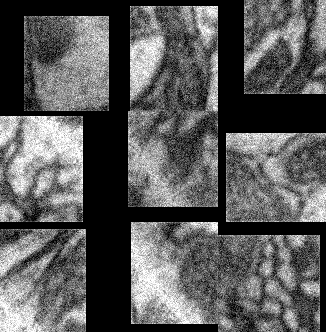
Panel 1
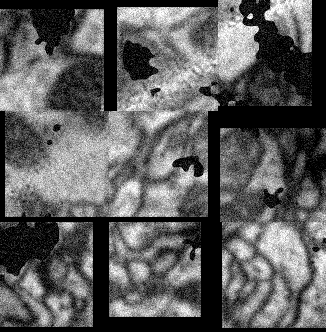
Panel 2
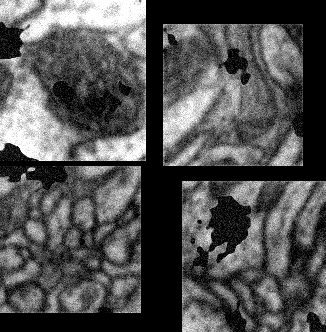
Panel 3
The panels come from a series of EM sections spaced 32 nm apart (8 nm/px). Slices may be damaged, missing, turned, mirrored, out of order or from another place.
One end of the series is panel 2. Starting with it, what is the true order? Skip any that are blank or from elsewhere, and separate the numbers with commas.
2, 1, 3

